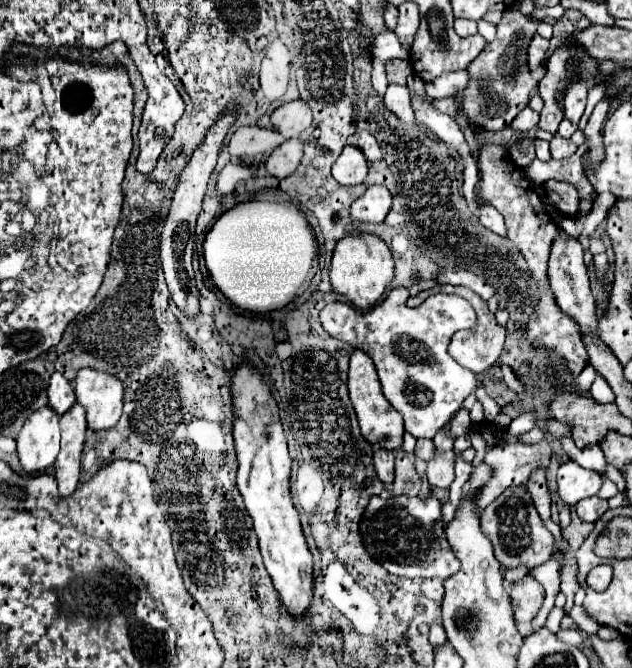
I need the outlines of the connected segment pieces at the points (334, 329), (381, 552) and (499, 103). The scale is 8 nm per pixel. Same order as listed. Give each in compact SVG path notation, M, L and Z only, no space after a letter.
M397 287L371 309L357 309L339 301L327 303L321 309L321 325L331 337L365 351L373 359L385 397L405 419L405 431L415 439L433 439L477 389L477 377L447 353L453 333L471 329L477 317L473 307L457 295L437 293L415 309L407 307L407 299L409 291Z
M371 497L367 511L361 519L361 535L367 551L391 573L399 577L441 577L447 579L459 569L459 561L449 549L443 519L441 501L435 497Z
M507 11L503 15L501 23L497 25L495 41L487 43L485 49L469 63L469 69L467 69L467 73L471 75L469 85L455 99L449 97L449 101L453 101L453 107L455 107L451 113L451 119L455 119L457 103L461 103L463 113L469 119L469 125L473 129L501 131L513 123L517 113L527 107L531 91L537 87L537 81L533 81L529 73L529 65L525 61L529 41L537 33L537 25L539 25L537 19L527 17L519 11Z

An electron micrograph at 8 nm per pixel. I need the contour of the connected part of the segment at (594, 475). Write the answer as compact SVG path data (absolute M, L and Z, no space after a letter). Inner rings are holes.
M567 461L559 467L557 485L561 501L573 507L581 499L597 495L602 485L602 477L596 471L581 469L581 465L577 465L575 461Z

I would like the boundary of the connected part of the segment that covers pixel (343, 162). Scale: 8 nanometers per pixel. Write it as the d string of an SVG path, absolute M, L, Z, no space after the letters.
M345 145L339 159L333 163L333 177L341 185L365 183L369 171L369 161L363 151L355 145Z

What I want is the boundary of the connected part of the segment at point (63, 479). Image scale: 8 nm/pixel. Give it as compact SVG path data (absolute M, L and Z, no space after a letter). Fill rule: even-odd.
M75 403L65 415L61 415L61 451L55 461L55 479L59 483L61 497L69 497L79 485L85 431L85 409Z

